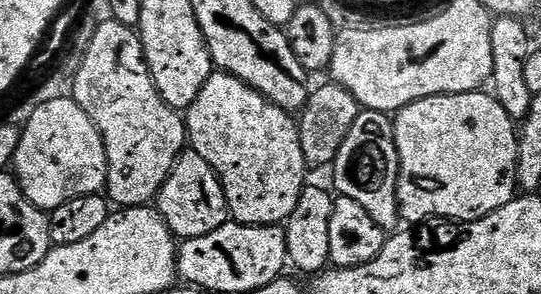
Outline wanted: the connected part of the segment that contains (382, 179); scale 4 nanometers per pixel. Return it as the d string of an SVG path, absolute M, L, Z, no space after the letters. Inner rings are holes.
M369 110L359 111L356 122L352 122L352 130L348 130L348 138L344 138L344 146L340 146L340 150L336 154L334 163L332 165L334 171L334 184L338 187L336 190L338 196L347 196L352 198L352 202L360 202L360 206L364 206L364 210L368 210L368 214L372 214L372 218L382 228L387 230L393 229L394 223L399 223L400 217L398 214L398 151L396 150L396 142L394 141L394 125L391 117L385 112L371 112Z

